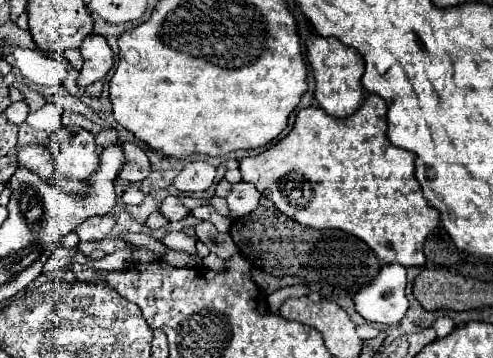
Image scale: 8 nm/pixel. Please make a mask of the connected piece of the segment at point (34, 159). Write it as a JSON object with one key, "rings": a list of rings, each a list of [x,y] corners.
{"rings":[[[26,145],[18,151],[18,161],[22,167],[36,171],[36,175],[42,175],[44,179],[50,179],[54,175],[54,161],[46,145]]]}

